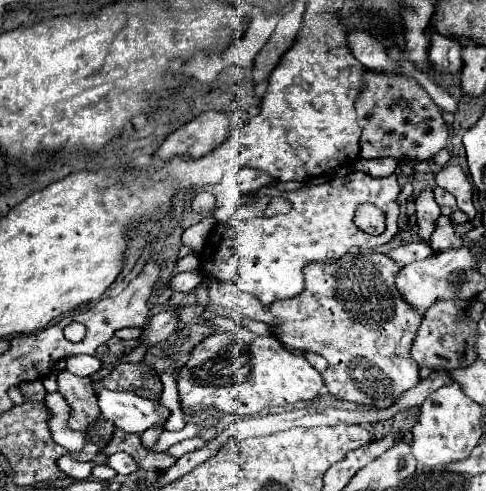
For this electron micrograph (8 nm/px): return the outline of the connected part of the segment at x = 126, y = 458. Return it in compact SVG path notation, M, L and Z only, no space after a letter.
M114 453L114 455L108 455L106 457L106 465L116 469L116 473L120 475L130 475L134 471L140 469L140 465L128 455L128 453Z

